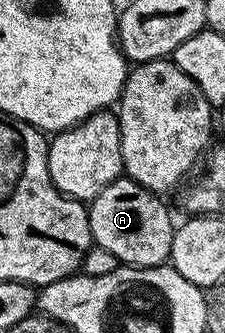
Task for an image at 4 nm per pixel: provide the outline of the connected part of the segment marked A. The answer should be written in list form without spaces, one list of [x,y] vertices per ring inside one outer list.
[[[127,176],[115,179],[87,206],[94,243],[107,248],[107,252],[111,252],[118,263],[126,266],[151,268],[166,265],[169,262],[175,221],[169,215],[165,201],[162,195],[154,194]]]

